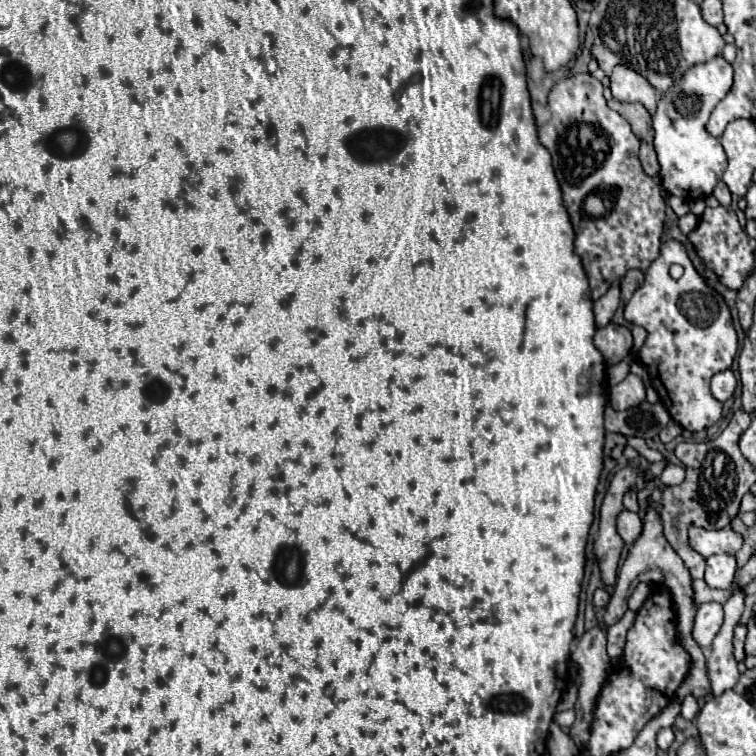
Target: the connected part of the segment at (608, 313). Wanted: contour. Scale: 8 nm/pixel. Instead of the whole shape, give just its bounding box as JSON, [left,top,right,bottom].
[594,281,620,327]

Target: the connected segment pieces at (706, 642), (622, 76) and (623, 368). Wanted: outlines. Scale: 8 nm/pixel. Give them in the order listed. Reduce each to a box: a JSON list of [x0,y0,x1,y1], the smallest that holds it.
[[694,603,724,649],[610,65,659,115],[607,355,633,386]]

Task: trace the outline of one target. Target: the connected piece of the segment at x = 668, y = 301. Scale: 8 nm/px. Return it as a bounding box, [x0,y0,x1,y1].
[624,239,738,431]

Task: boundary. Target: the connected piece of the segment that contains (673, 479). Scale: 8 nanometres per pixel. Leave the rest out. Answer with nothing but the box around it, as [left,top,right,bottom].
[660,459,684,485]

